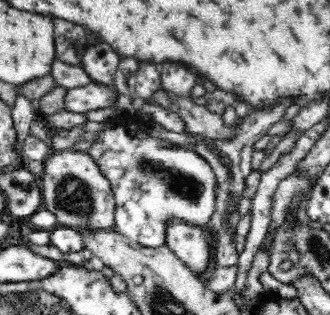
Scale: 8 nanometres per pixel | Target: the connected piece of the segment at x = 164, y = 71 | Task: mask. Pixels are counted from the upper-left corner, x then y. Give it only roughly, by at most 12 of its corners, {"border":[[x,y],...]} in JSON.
{"border":[[181,62],[157,64],[161,87],[191,96],[197,74]]}

